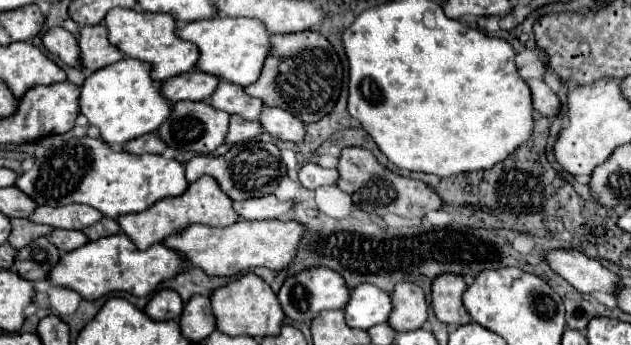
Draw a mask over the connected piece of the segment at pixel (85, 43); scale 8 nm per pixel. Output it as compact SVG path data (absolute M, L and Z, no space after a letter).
M103 24L85 26L79 36L79 48L85 74L91 74L103 66L115 64L125 58L117 46L111 46L107 38L107 28Z

